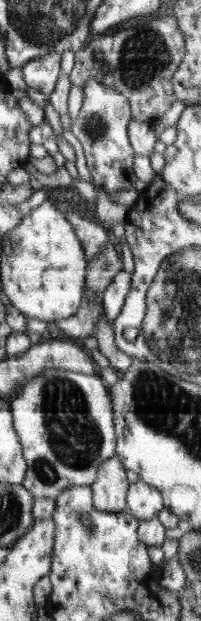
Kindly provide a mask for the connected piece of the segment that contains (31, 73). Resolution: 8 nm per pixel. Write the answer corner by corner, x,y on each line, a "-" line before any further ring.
53,52
27,62
23,66
26,84
45,95
52,94
61,76
60,60
62,60
60,53

